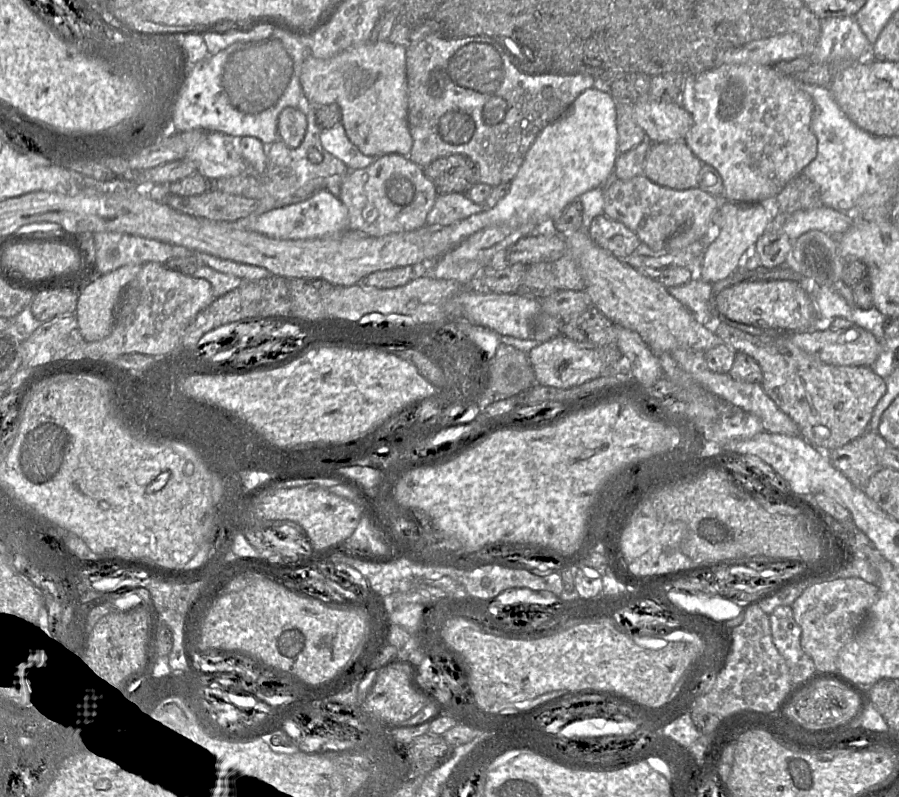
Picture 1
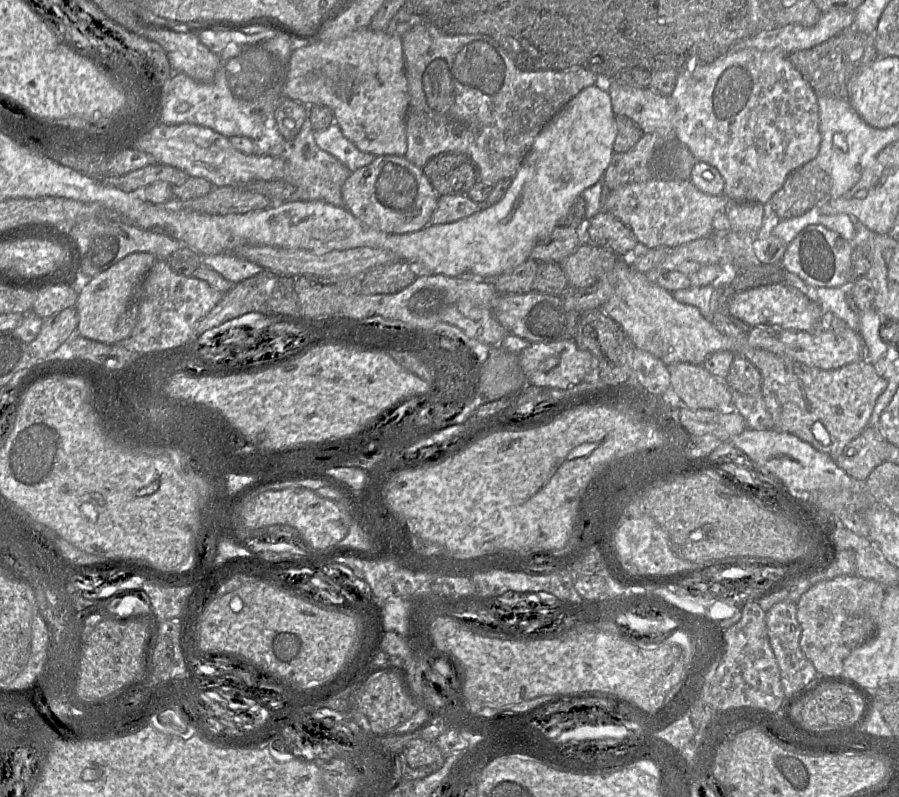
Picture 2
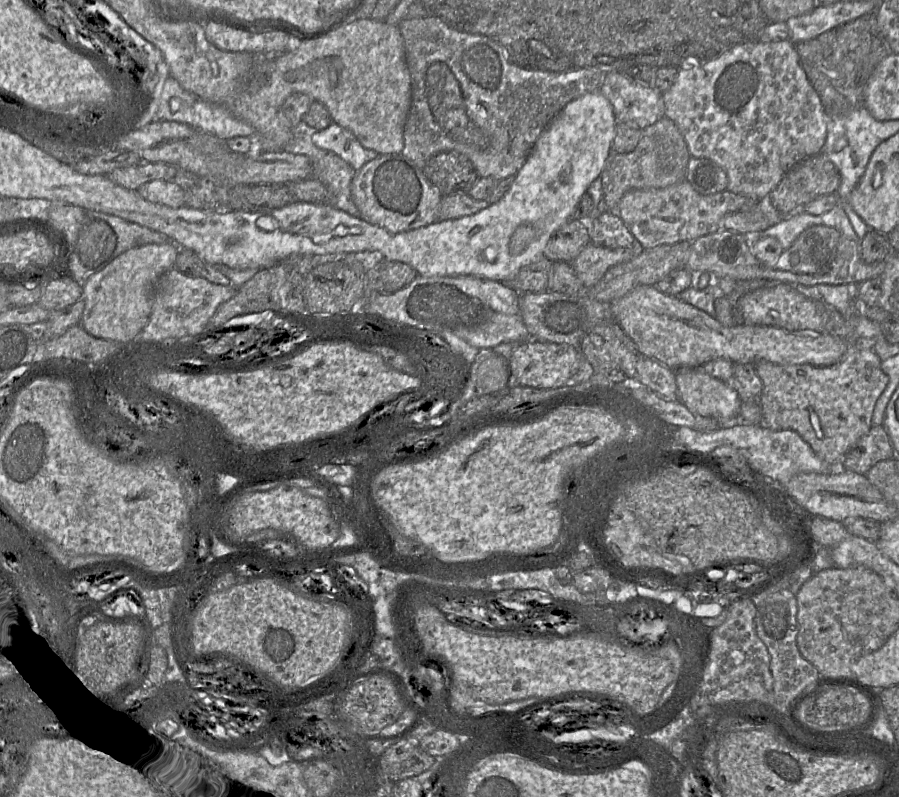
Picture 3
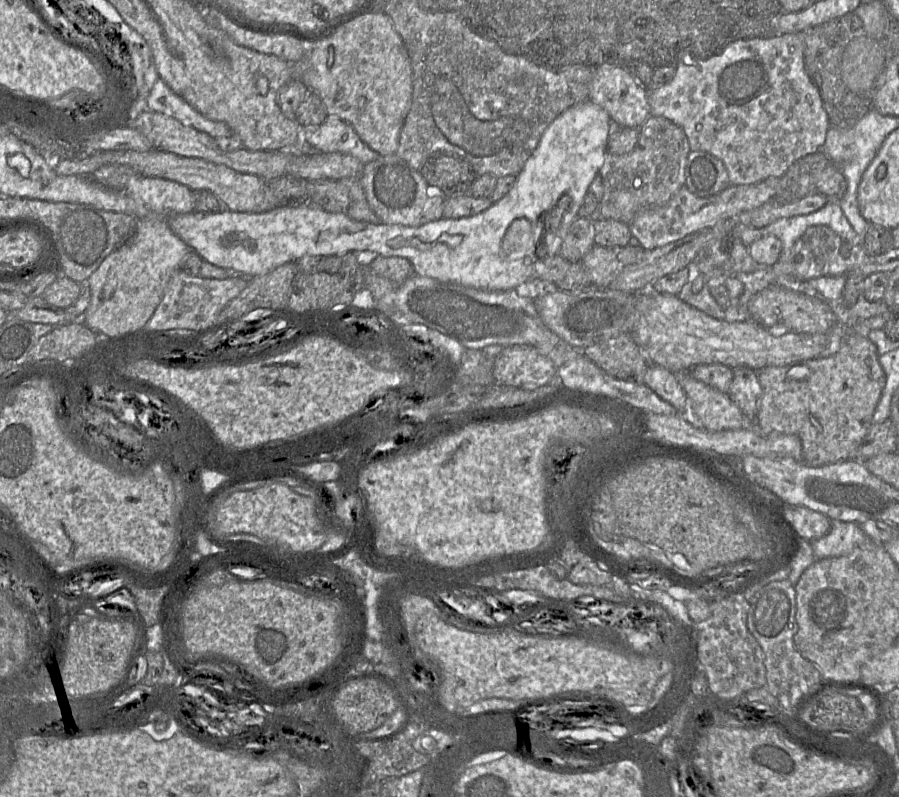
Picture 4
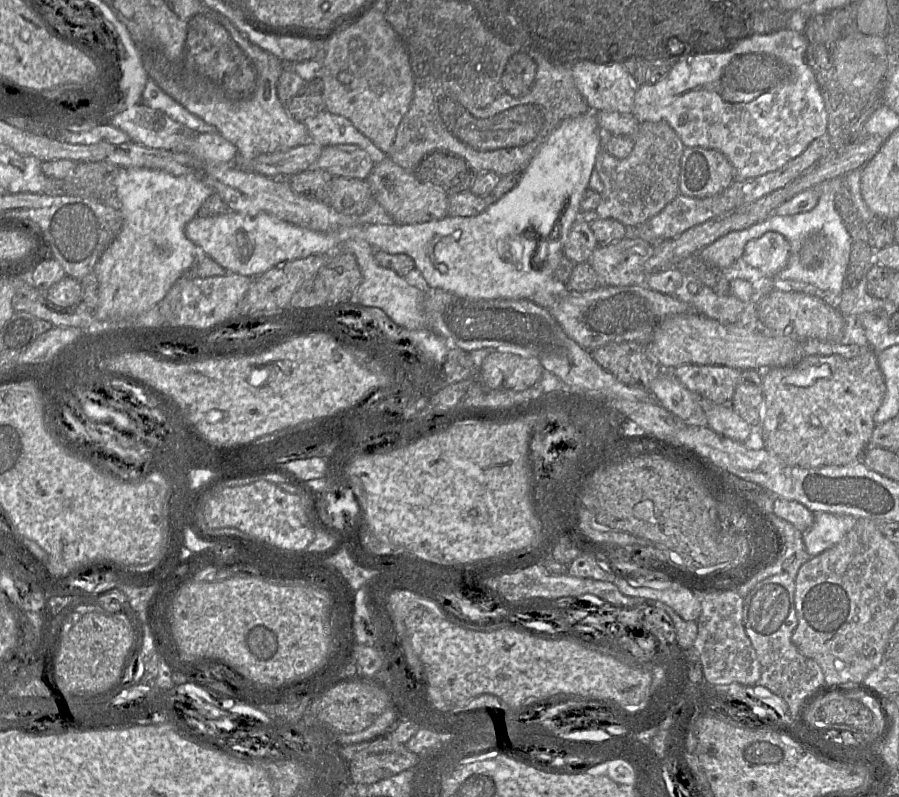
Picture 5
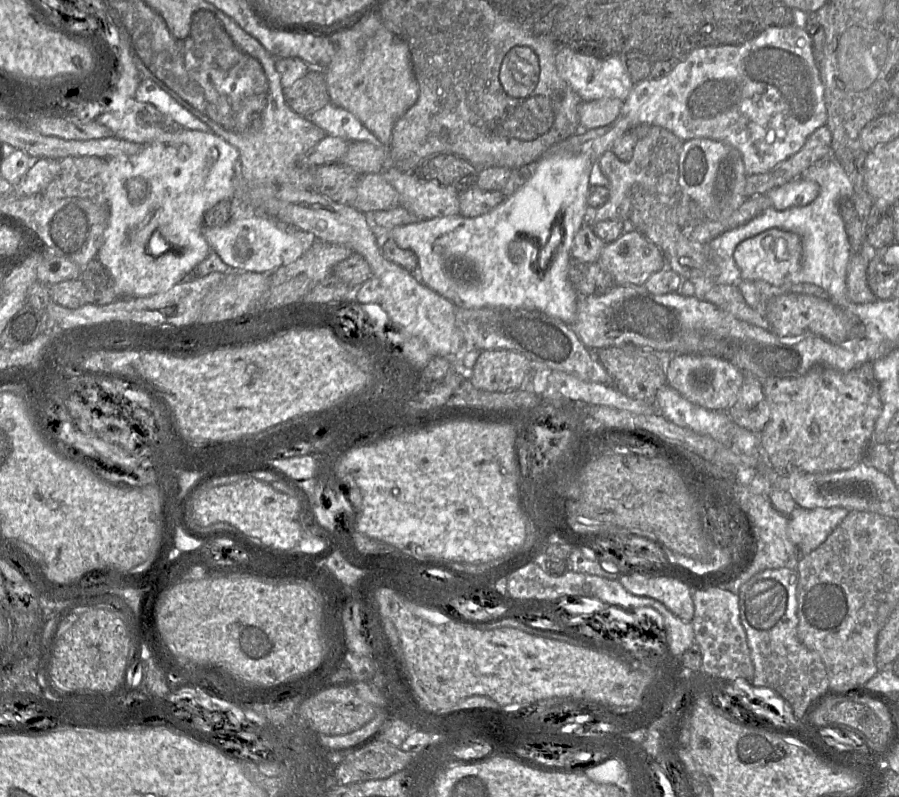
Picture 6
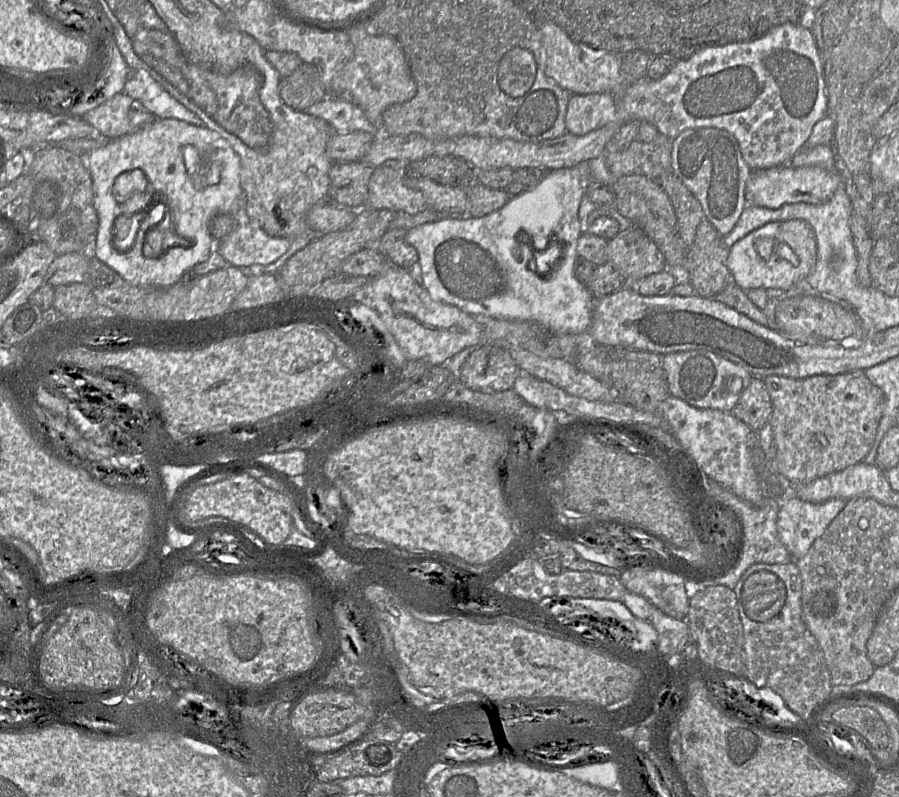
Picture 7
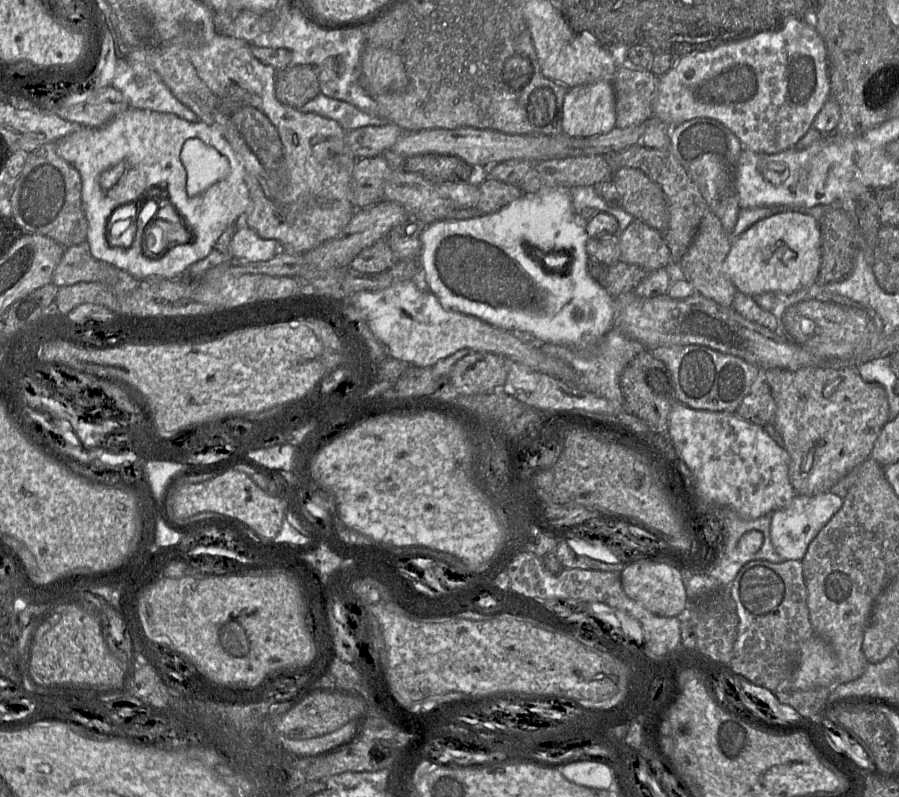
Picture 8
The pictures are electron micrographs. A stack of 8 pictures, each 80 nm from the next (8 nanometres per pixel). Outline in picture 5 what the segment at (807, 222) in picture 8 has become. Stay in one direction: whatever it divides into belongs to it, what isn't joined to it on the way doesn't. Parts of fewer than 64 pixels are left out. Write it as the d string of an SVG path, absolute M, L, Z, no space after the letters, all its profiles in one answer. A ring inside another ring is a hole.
M769 231L746 243L742 259L766 276L775 277L787 264L789 253L787 239L778 232Z

